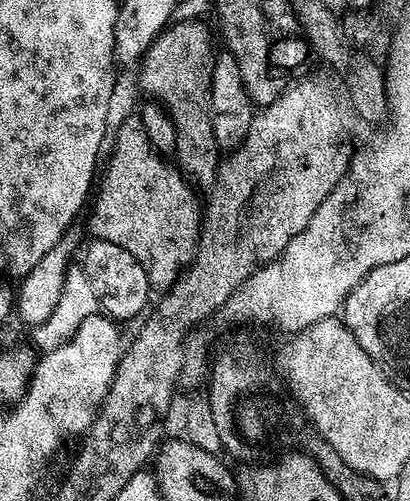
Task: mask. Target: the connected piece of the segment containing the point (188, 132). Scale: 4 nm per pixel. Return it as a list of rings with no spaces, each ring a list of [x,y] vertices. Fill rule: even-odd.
[[[200,19],[169,24],[138,61],[139,88],[149,93],[172,120],[179,172],[197,186],[211,186],[218,168],[218,146],[208,111],[208,92],[212,86],[212,33]]]

